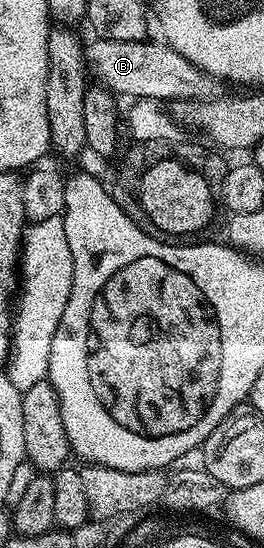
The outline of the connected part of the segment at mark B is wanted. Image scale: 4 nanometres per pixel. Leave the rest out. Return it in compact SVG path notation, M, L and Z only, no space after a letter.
M98 38L92 41L92 44L88 43L85 48L85 61L90 75L104 88L114 92L116 97L131 96L130 98L174 102L177 100L215 100L218 96L224 95L224 81L193 66L189 58L185 58L165 42L151 44L150 39L121 42Z

